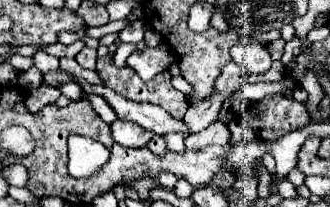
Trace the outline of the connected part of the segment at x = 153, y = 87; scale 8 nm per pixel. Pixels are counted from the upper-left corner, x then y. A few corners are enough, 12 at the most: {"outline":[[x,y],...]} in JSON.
{"outline":[[112,55],[98,59],[106,85],[132,101],[160,105],[176,119],[190,107],[162,71],[142,81],[130,67],[118,69]]}

